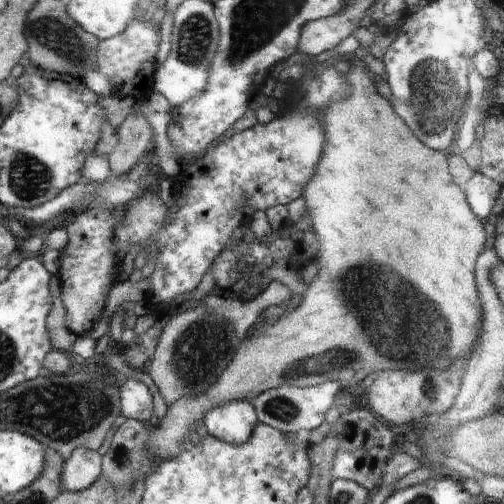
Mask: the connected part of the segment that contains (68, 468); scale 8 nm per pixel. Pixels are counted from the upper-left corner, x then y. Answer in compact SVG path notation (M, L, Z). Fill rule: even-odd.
M78 447L63 461L62 490L81 491L92 486L101 476L101 455L98 451Z

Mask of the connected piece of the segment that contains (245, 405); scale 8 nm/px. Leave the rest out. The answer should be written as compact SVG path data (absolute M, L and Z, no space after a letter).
M236 401L213 408L205 414L203 423L210 437L240 446L250 440L259 420L252 403Z

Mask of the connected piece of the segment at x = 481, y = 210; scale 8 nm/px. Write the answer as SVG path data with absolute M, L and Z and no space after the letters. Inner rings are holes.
M476 171L466 181L464 196L472 208L472 212L482 218L484 222L491 218L492 206L494 206L502 186L495 180L484 176L482 172Z

